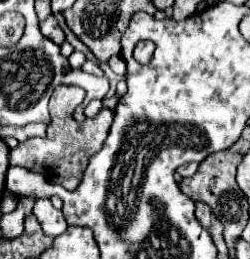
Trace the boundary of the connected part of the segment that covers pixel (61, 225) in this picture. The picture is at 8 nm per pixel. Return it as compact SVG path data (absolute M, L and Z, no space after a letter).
M37 198L33 214L37 216L43 232L49 234L49 236L53 236L53 238L59 236L59 234L63 234L67 230L67 222L65 222L61 210L55 210L53 204L49 202L49 198Z

